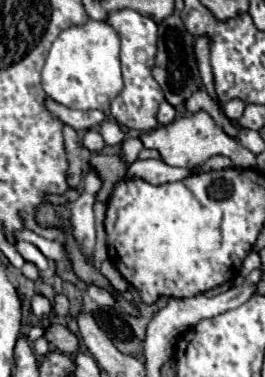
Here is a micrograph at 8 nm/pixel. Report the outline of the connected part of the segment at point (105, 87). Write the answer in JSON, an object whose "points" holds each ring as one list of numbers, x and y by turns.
{"points":[[88,20,86,24,66,28,54,40,46,64,42,68,42,88,48,98,76,110,98,108,106,112,110,102,120,94,120,36,108,24,100,20]]}

